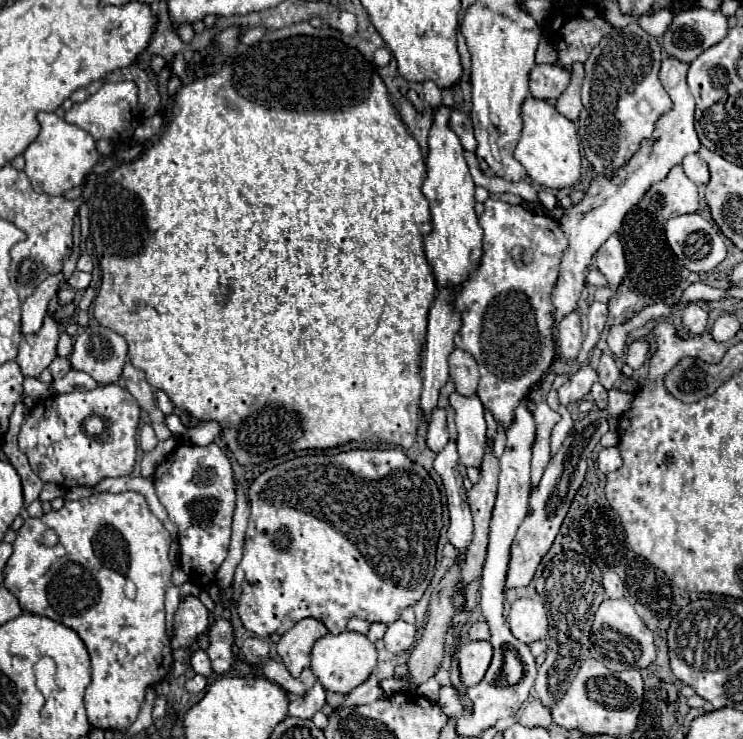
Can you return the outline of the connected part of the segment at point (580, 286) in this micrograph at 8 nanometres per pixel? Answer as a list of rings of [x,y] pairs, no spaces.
[[[677,59],[663,61],[661,71],[659,71],[659,81],[673,101],[671,111],[667,111],[659,117],[659,121],[655,123],[653,135],[641,143],[641,147],[627,159],[627,163],[623,163],[619,169],[615,169],[609,177],[603,173],[593,175],[583,201],[579,201],[577,205],[571,205],[569,209],[563,209],[563,217],[559,219],[559,227],[563,229],[563,233],[567,237],[567,249],[563,253],[563,261],[559,267],[559,277],[557,277],[553,291],[551,291],[551,303],[555,307],[555,315],[553,315],[555,323],[561,323],[561,319],[565,315],[569,315],[571,311],[577,309],[579,295],[585,289],[585,275],[589,271],[587,267],[591,263],[591,257],[607,241],[609,235],[619,231],[625,215],[641,201],[641,197],[647,193],[647,189],[653,183],[659,183],[667,177],[671,167],[679,165],[685,155],[699,151],[701,143],[699,143],[695,127],[693,127],[695,101],[693,101],[693,95],[687,87],[687,81],[685,81],[687,69],[689,69],[689,65],[679,63]]]

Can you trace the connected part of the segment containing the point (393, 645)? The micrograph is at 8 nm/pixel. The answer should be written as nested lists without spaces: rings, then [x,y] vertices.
[[[399,619],[387,627],[383,641],[391,653],[401,653],[401,651],[409,651],[413,647],[415,635],[417,635],[415,625],[409,625],[409,623]]]

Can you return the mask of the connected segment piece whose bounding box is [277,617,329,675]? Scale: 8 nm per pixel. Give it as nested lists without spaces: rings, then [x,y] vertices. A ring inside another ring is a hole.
[[[307,617],[295,623],[285,635],[281,635],[281,641],[277,643],[277,653],[281,655],[291,675],[299,675],[305,667],[309,667],[309,653],[313,643],[327,633],[327,627],[319,619]]]

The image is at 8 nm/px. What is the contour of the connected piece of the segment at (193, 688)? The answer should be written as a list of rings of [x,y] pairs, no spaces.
[[[195,675],[193,679],[187,679],[185,689],[187,689],[189,693],[199,693],[199,691],[205,689],[205,685],[207,685],[207,677],[203,677],[203,675]]]

